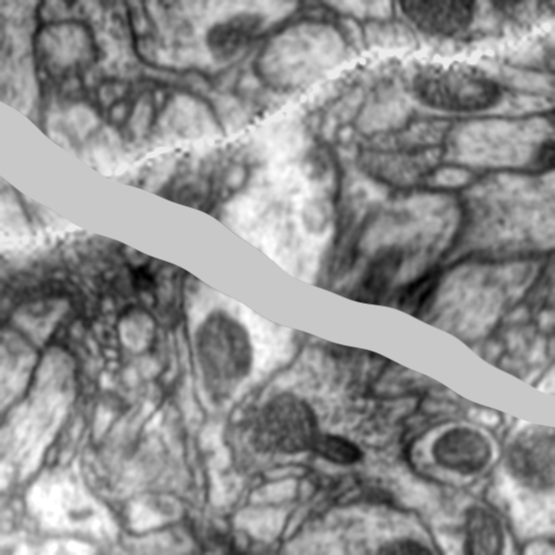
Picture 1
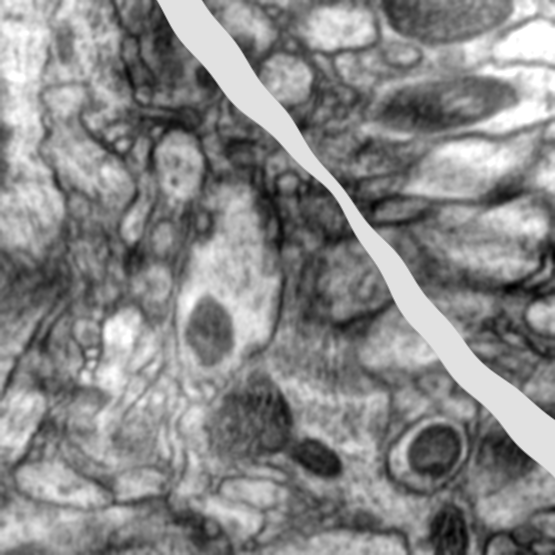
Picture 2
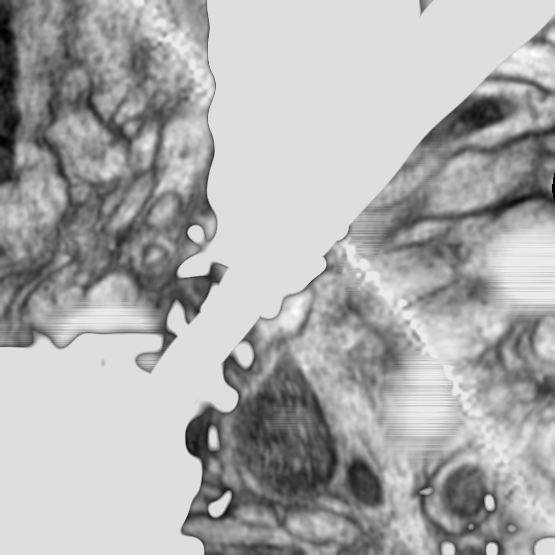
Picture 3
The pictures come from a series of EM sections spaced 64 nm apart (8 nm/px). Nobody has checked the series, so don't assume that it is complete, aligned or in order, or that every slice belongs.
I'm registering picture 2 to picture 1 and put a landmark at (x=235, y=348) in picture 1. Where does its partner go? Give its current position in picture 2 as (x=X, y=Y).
(x=219, y=333)

